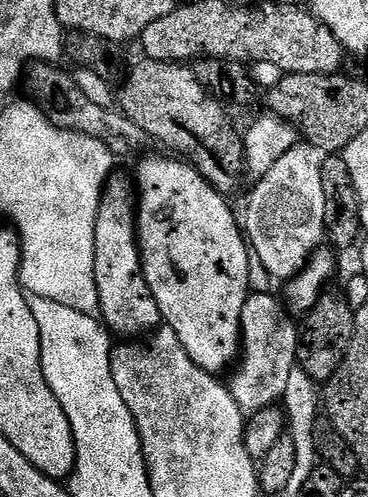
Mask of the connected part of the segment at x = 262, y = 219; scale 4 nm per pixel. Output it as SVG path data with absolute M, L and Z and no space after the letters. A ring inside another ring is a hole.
M297 143L274 163L269 174L257 181L247 200L245 239L250 251L256 252L265 270L269 270L272 281L293 279L324 243L325 189L321 186L324 155L309 143Z

